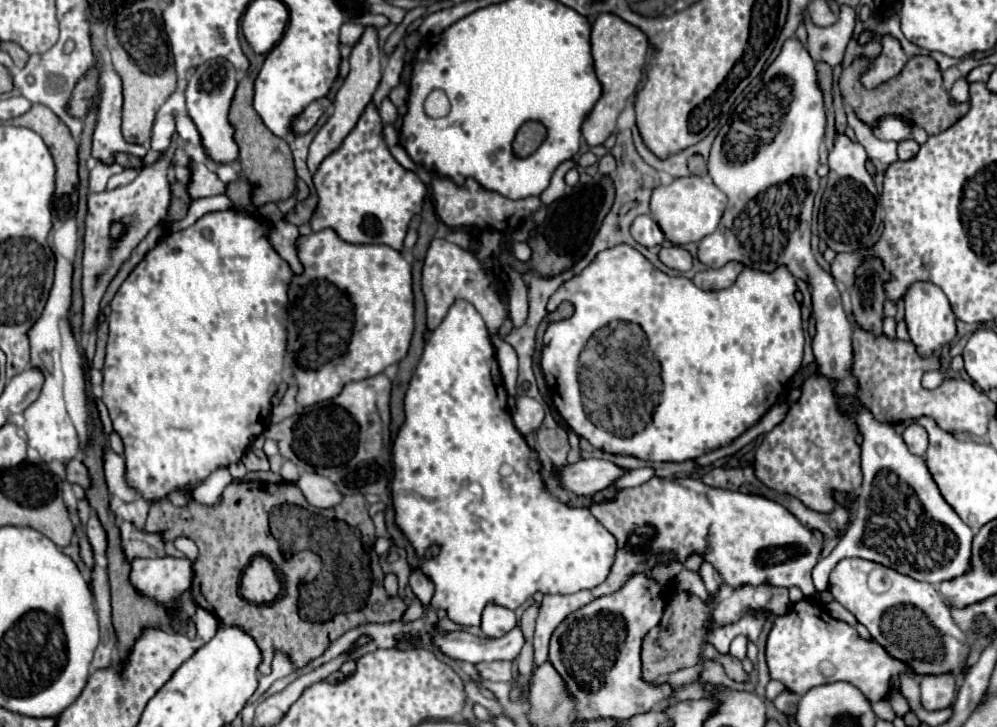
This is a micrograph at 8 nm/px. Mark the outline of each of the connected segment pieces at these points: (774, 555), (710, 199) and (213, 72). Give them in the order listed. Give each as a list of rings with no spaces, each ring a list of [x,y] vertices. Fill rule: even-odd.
[[[652,477],[638,487],[620,489],[612,501],[594,503],[590,513],[616,537],[618,551],[614,565],[606,581],[594,589],[572,595],[544,595],[534,633],[536,665],[548,659],[548,641],[570,613],[602,595],[618,591],[636,573],[648,573],[658,563],[666,565],[670,559],[684,563],[692,553],[700,553],[704,561],[716,569],[720,581],[732,589],[770,583],[774,587],[796,585],[806,597],[814,595],[810,573],[820,559],[822,537],[820,533],[804,529],[804,525],[782,505],[776,505],[776,501],[710,487],[690,477]]]
[[[690,175],[674,179],[670,185],[660,185],[654,189],[650,199],[650,215],[660,225],[662,233],[668,241],[674,245],[686,245],[686,243],[698,243],[706,235],[714,233],[720,217],[726,209],[726,195],[714,185],[706,183],[702,177]]]
[[[220,57],[220,59],[210,59],[210,61],[202,63],[200,67],[196,67],[196,71],[186,87],[188,115],[194,121],[198,133],[200,133],[200,139],[202,139],[202,147],[214,165],[238,161],[238,145],[234,141],[234,127],[228,121],[228,111],[230,111],[230,105],[234,99],[236,85],[238,85],[238,81],[236,81],[234,65],[228,59]]]

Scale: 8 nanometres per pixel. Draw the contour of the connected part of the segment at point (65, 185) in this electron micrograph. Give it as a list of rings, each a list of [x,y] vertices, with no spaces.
[[[32,105],[32,109],[16,119],[6,121],[36,131],[48,145],[56,163],[56,197],[64,197],[78,187],[78,143],[70,129],[46,105]]]

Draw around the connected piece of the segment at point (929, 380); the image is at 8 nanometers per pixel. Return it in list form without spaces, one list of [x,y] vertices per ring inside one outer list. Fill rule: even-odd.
[[[942,369],[942,371],[928,371],[928,373],[922,377],[922,385],[924,385],[924,387],[938,387],[944,381],[954,378],[961,378],[971,382],[965,370],[956,372],[952,371],[952,369]]]

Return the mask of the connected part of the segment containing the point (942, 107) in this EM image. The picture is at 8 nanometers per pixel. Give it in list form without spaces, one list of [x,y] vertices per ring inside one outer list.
[[[910,57],[908,65],[904,67],[904,71],[886,81],[884,85],[866,91],[858,77],[860,73],[866,69],[866,59],[856,59],[850,67],[846,67],[840,75],[840,91],[844,97],[844,105],[848,105],[856,117],[866,123],[870,129],[886,115],[896,115],[902,117],[904,121],[908,121],[914,127],[922,127],[926,129],[928,135],[938,135],[942,131],[946,131],[948,127],[952,127],[958,119],[962,119],[968,109],[968,105],[950,105],[950,97],[948,93],[942,89],[942,73],[938,69],[938,63],[930,57]]]

